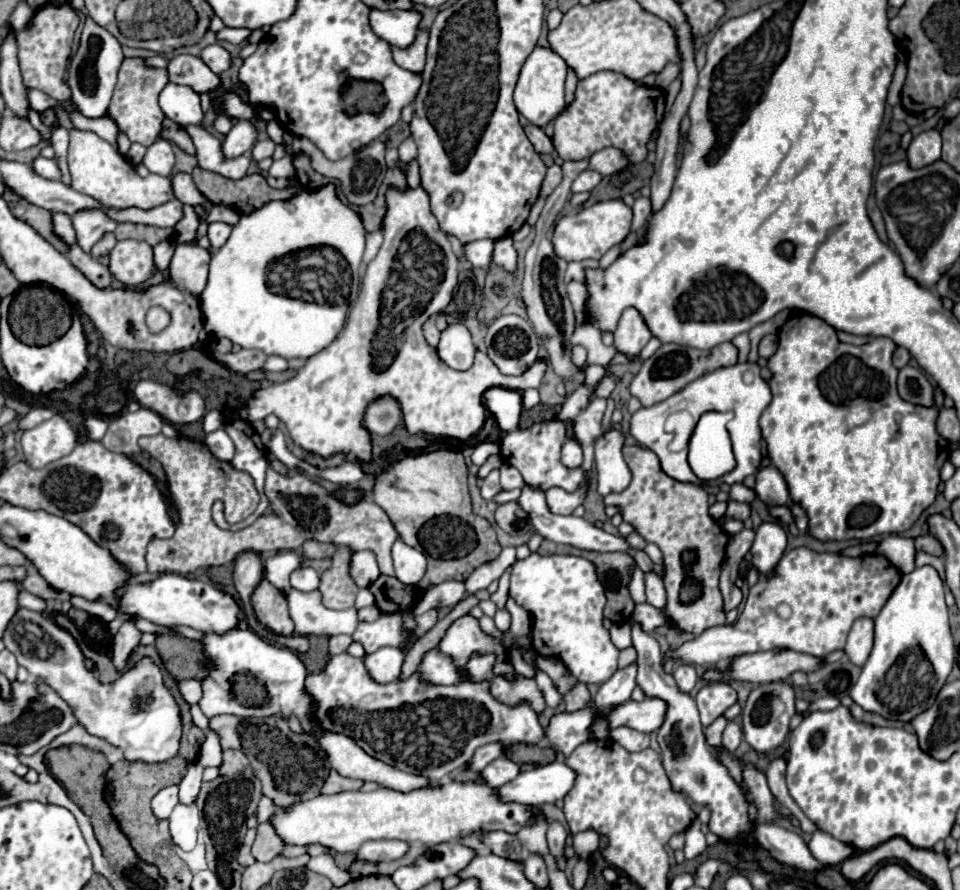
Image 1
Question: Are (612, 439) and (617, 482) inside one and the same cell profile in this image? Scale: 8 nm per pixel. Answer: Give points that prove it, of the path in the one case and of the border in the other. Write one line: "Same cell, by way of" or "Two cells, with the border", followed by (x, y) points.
Same cell, by way of (616, 461)

